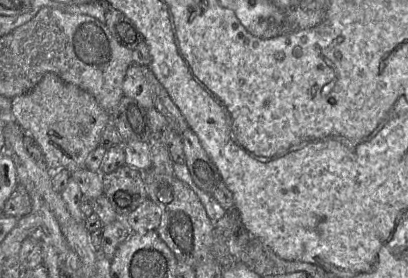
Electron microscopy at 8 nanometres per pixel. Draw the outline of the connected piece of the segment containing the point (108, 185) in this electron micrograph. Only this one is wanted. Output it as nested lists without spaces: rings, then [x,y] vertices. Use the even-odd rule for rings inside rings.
[[[126,164],[111,173],[102,174],[102,185],[104,195],[121,219],[148,199],[144,171]]]

